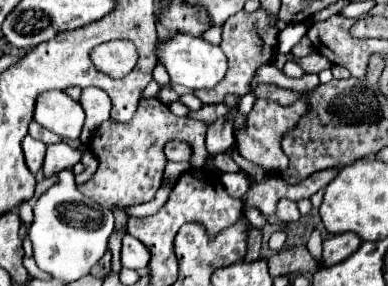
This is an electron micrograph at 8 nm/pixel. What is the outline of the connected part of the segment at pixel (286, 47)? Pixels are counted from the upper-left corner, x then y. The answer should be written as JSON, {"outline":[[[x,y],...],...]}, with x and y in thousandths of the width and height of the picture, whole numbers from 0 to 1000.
{"outline":[[[740,84],[740,98],[719,119],[719,182],[740,189],[781,126],[791,119],[791,91],[776,84]]]}

